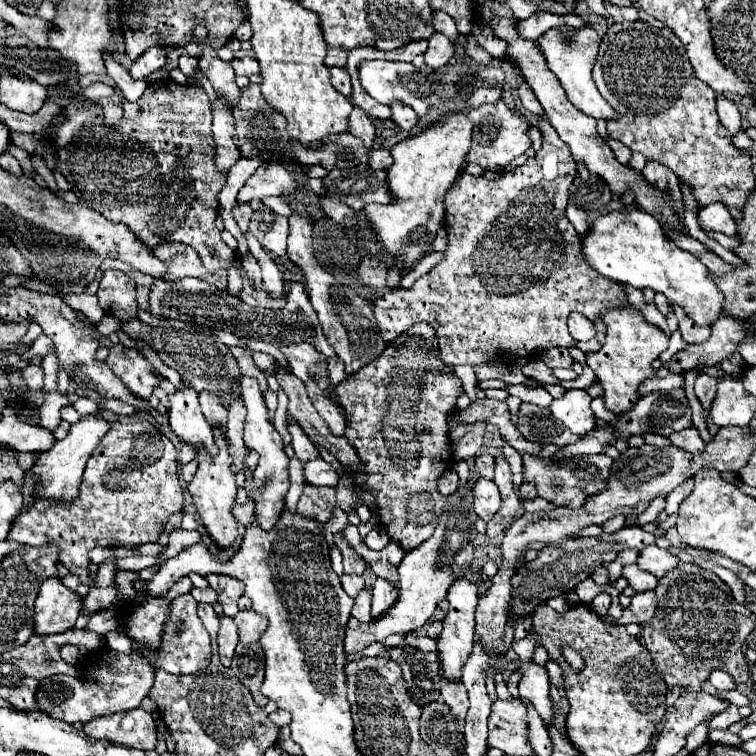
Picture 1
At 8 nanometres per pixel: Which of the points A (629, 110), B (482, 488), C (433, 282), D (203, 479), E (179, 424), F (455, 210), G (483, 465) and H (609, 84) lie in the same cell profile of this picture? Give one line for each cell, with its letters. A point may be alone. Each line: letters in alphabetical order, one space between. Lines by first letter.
A H
B
C F
D
E
G

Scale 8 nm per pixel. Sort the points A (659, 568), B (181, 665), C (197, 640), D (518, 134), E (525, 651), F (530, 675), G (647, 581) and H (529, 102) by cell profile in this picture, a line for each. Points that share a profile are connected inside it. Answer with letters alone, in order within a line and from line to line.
A
B C
D
E
F
G
H

